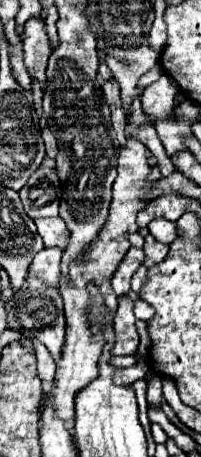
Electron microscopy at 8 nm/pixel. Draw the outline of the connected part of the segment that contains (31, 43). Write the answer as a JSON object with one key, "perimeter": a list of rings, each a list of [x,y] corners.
{"perimeter":[[[41,17],[29,19],[25,23],[25,33],[23,33],[23,51],[25,51],[25,65],[31,75],[31,79],[39,81],[41,89],[45,91],[45,69],[47,69],[47,59],[51,55],[51,47],[47,41],[45,33],[45,23]]]}

